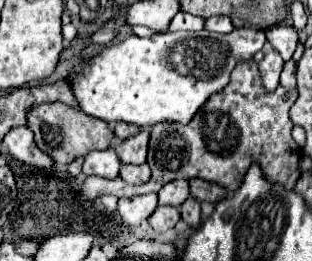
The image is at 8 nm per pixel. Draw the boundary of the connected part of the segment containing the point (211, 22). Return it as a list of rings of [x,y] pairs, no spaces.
[[[212,16],[204,22],[204,30],[210,30],[210,32],[220,32],[220,34],[228,34],[234,30],[232,22],[228,16]]]

